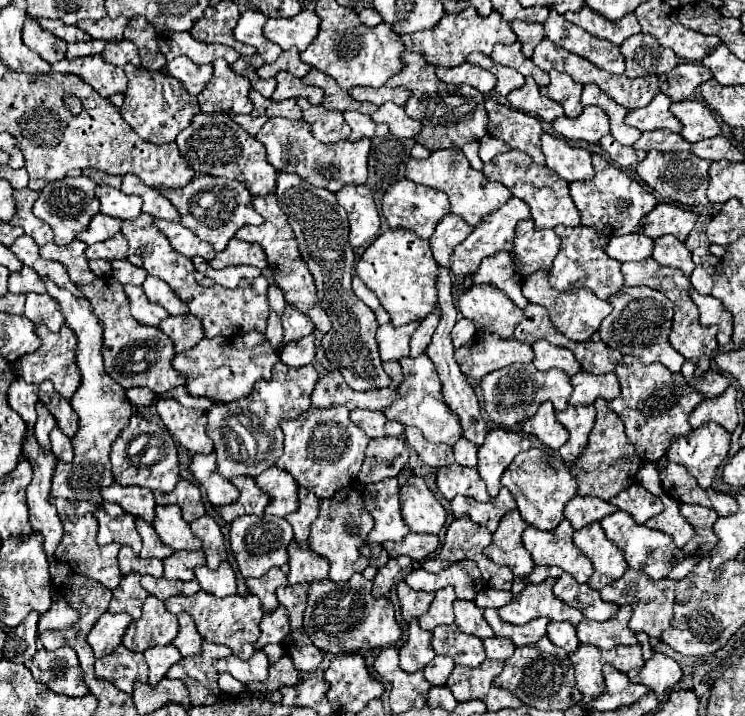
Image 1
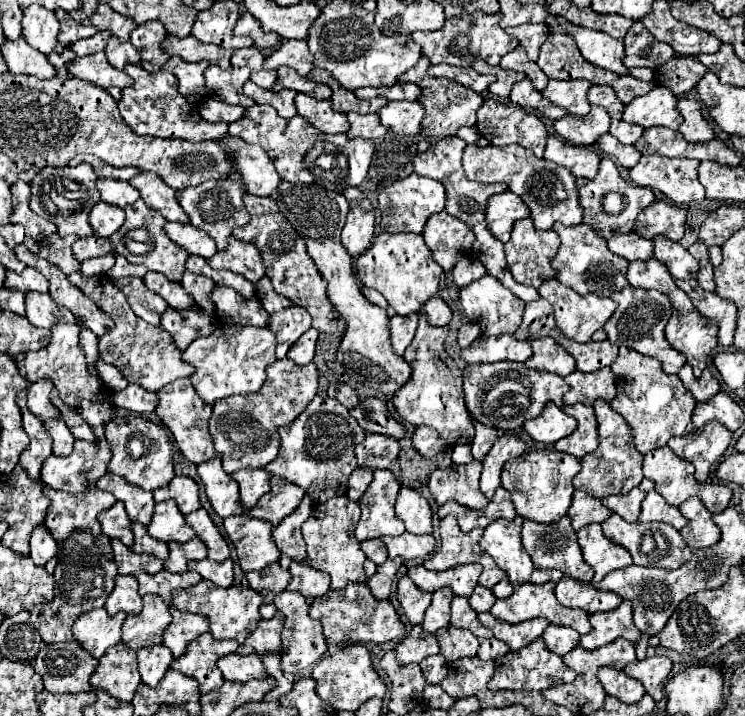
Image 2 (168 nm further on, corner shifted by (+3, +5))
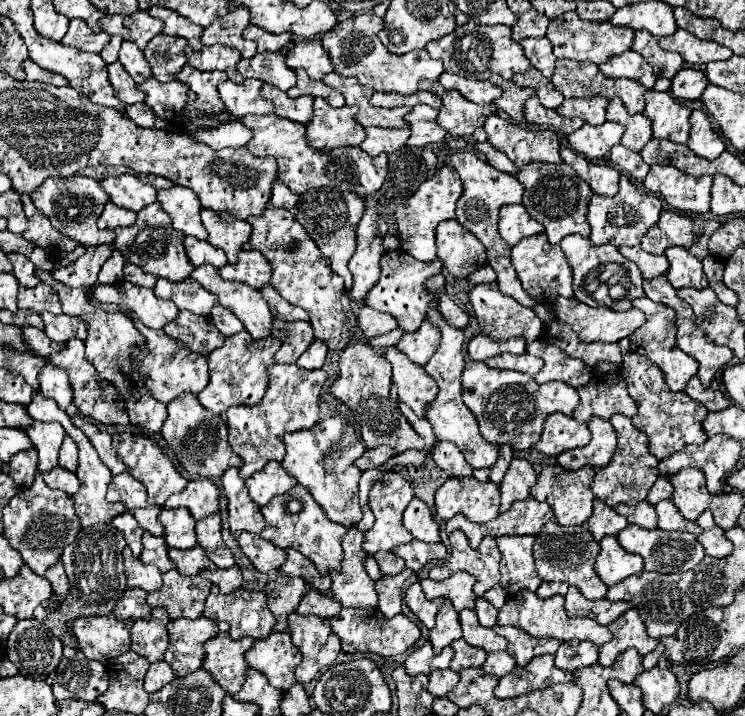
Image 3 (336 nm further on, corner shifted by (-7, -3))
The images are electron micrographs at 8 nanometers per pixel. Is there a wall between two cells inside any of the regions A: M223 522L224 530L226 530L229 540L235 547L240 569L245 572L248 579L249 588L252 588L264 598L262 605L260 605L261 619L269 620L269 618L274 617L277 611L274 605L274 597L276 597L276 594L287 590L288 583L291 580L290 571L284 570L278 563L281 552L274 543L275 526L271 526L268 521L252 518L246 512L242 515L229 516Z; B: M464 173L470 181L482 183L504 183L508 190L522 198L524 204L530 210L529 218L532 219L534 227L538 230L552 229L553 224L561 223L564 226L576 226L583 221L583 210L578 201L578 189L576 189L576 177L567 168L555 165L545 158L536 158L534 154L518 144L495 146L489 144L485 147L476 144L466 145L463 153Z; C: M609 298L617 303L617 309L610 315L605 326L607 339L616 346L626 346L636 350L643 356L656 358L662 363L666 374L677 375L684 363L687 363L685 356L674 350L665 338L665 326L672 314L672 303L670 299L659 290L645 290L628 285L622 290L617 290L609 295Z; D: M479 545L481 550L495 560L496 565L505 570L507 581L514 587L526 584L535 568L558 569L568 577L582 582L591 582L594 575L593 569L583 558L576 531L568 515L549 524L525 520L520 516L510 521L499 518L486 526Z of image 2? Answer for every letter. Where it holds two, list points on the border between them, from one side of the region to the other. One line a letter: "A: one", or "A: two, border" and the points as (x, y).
A: two, border (277, 562), (273, 561), (261, 569), (245, 573)
B: one
C: one
D: two, border (523, 519), (520, 529), (520, 541), (535, 567)

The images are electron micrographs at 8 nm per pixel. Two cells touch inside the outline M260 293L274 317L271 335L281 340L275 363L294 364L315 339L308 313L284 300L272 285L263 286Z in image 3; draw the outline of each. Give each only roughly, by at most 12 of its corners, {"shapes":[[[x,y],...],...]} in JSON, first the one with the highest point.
{"shapes":[[[272,285],[263,286],[274,319],[309,321],[303,308],[284,300]],[[274,319],[275,363],[294,364],[314,342],[309,321]]]}

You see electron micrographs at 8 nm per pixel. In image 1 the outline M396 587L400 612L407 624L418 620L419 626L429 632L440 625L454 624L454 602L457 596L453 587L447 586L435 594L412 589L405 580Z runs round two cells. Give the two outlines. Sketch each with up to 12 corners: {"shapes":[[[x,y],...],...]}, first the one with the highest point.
{"shapes":[[[396,585],[397,601],[408,624],[425,614],[435,598],[432,592]],[[454,588],[434,595],[429,609],[418,619],[429,632],[454,624]]]}

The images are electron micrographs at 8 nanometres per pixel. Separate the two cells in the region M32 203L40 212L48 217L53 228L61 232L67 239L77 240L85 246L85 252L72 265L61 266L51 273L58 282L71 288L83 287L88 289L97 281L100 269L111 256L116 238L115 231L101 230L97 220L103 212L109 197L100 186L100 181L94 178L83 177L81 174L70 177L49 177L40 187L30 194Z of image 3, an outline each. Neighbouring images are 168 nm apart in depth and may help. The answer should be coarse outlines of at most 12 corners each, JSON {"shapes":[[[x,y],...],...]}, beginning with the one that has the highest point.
{"shapes":[[[49,177],[30,194],[53,228],[85,247],[113,245],[97,220],[100,181]],[[109,244],[85,247],[72,265],[51,273],[71,288],[88,289],[111,256]]]}

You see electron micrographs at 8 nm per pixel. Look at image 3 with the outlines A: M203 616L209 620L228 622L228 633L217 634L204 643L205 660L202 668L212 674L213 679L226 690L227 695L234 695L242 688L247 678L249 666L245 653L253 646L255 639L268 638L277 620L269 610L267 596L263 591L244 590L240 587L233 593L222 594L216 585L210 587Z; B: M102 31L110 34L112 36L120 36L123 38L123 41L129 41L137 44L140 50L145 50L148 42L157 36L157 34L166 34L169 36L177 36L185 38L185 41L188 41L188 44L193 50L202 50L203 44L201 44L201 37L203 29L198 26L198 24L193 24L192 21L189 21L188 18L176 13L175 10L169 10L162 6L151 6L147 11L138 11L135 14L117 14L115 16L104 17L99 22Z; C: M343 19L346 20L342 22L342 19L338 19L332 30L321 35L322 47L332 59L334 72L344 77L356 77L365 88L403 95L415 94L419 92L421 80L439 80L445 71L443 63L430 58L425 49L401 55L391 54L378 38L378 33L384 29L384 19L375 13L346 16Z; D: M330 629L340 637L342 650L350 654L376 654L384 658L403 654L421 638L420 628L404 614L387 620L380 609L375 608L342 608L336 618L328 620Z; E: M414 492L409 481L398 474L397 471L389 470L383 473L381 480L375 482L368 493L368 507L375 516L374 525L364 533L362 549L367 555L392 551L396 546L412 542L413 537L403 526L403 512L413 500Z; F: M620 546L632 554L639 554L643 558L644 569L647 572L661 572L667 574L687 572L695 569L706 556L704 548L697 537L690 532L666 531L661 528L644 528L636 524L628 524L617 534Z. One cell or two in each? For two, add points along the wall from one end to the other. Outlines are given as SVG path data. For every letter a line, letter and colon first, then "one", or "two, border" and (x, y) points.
A: two, border (227, 634), (233, 639), (240, 639), (245, 636), (250, 636), (254, 639)
B: two, border (147, 10), (163, 24), (163, 32)
C: one
D: one
E: one
F: one

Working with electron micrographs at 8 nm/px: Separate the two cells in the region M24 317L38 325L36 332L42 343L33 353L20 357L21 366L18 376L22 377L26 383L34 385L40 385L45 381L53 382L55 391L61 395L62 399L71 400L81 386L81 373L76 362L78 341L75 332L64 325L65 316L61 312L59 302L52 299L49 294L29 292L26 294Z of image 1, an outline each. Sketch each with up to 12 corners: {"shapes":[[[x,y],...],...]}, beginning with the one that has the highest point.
{"shapes":[[[27,293],[24,317],[58,331],[65,323],[49,294]],[[67,325],[37,326],[42,343],[20,357],[26,383],[53,382],[62,399],[81,386],[78,341]]]}

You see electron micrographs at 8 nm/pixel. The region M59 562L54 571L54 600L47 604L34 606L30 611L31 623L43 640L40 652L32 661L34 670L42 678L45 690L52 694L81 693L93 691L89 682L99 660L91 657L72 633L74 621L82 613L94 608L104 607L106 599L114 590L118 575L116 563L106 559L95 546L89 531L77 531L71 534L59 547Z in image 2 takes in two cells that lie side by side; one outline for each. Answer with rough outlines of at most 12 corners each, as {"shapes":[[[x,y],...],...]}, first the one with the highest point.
{"shapes":[[[89,531],[59,547],[54,600],[34,606],[43,643],[73,642],[118,575]],[[73,642],[43,643],[32,661],[52,694],[93,691],[99,660]]]}

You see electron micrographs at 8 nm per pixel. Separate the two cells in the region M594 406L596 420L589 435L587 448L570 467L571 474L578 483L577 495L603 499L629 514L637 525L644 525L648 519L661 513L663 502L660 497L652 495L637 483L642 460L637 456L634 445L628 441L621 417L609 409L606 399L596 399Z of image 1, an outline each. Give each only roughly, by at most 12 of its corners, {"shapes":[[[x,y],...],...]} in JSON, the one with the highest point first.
{"shapes":[[[598,398],[587,448],[570,468],[577,495],[609,499],[642,460],[621,417]],[[638,483],[609,499],[637,525],[661,513],[660,497]]]}

